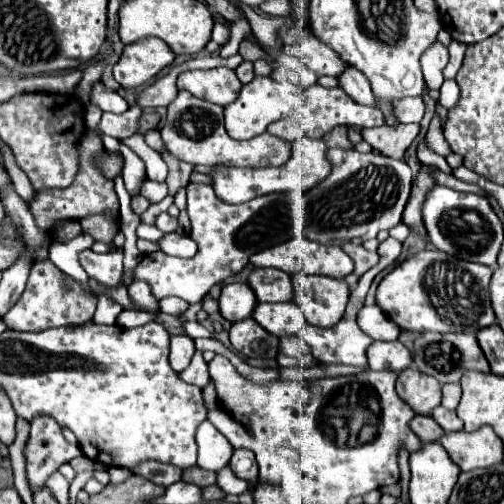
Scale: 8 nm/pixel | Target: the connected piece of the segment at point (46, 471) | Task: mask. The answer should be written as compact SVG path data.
M37 415L31 421L31 435L25 447L27 481L31 489L45 485L47 477L59 469L63 461L81 455L79 447L73 447L61 435L61 427L49 415Z

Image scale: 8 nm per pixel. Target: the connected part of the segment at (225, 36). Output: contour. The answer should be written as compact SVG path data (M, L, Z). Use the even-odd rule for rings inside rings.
M215 23L213 27L213 35L211 35L213 41L217 41L219 45L225 45L229 39L231 39L231 29L227 25L221 25L221 23Z

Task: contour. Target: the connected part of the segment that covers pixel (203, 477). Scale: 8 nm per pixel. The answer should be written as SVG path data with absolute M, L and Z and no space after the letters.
M194 466L183 472L182 479L199 487L204 487L215 484L217 475L215 472L206 471L198 466Z

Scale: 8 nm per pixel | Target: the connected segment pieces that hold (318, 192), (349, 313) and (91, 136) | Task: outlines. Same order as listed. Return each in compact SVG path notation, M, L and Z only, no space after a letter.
M329 149L331 173L313 189L315 225L307 227L307 237L317 243L351 241L363 243L377 237L379 231L389 231L401 223L403 209L409 199L413 173L401 159L383 153L359 153L351 149Z
M389 237L387 241L383 241L383 243L379 245L377 253L379 253L379 257L381 257L379 263L377 263L375 267L371 267L371 269L359 279L359 285L351 291L351 297L349 297L349 303L347 303L347 311L345 311L345 315L341 317L341 321L339 321L335 327L329 327L329 329L317 329L315 325L309 325L309 323L307 323L307 325L299 331L299 337L307 341L307 345L309 345L311 353L313 353L313 357L319 359L321 363L327 363L327 365L367 367L367 349L369 349L369 345L373 343L373 339L369 339L369 337L359 329L355 317L357 317L357 311L363 307L365 295L367 295L367 291L369 291L369 287L371 287L375 275L381 273L385 267L389 267L389 265L399 257L399 253L401 253L401 243Z
M85 131L85 139L81 143L81 169L75 177L75 181L67 189L57 189L57 191L39 191L35 199L29 203L33 209L33 215L37 223L41 223L43 231L49 231L55 219L81 219L91 213L103 213L103 211L119 211L119 199L113 189L113 181L105 179L97 167L91 163L91 157L99 153L103 147L101 139L93 131Z

